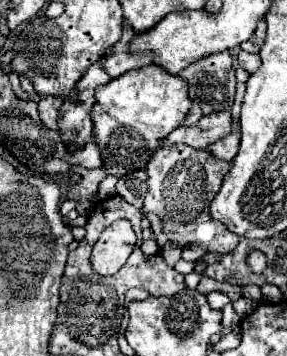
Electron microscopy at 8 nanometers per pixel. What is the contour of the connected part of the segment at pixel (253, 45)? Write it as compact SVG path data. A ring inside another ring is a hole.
M262 21L262 23L258 25L258 31L254 33L254 37L252 37L250 41L244 41L244 43L240 45L240 49L250 51L250 53L258 53L260 47L264 45L264 37L266 37L266 23Z

